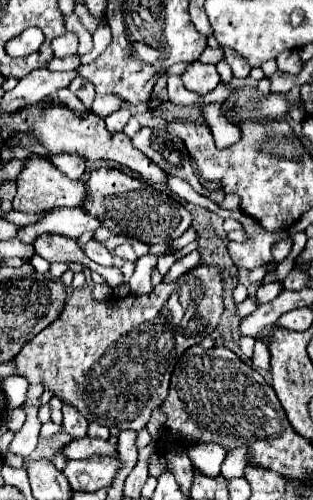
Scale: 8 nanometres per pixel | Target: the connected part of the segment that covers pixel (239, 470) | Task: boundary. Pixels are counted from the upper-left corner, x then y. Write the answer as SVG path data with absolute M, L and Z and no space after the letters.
M239 447L239 449L233 449L227 453L223 465L221 465L221 475L225 479L231 479L231 477L243 477L243 469L247 467L249 463L249 449L247 447Z

